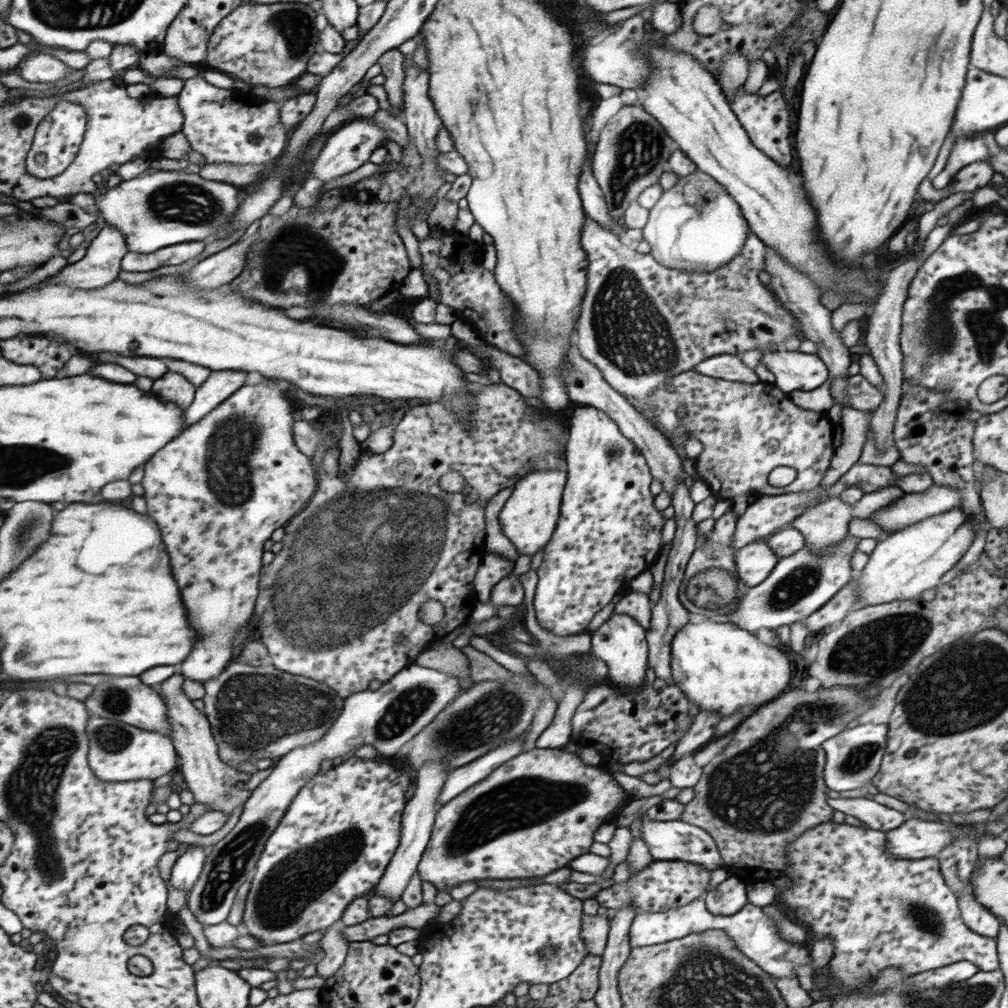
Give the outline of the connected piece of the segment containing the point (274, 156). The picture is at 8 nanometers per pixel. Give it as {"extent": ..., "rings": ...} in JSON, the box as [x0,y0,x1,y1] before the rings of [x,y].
{"extent":[178,76,291,165],"rings":[[[201,76],[185,80],[178,99],[186,118],[181,133],[187,137],[191,150],[204,156],[205,164],[272,165],[283,157],[283,152],[291,138],[291,132],[287,131],[281,123],[281,106],[277,102],[263,100],[249,91],[243,93],[243,91],[235,91],[235,89],[217,88],[206,82]]]}

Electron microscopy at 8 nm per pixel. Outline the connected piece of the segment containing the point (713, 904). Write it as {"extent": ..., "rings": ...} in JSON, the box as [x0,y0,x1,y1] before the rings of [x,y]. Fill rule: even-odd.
{"extent":[702,875,747,916],"rings":[[[730,875],[715,888],[705,892],[702,898],[712,915],[731,916],[747,904],[745,882]]]}

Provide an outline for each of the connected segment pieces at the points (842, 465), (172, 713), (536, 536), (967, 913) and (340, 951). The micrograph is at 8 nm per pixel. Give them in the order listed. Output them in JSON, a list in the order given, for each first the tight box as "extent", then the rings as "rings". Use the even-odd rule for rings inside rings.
[{"extent":[819,407,870,487],"rings":[[[853,407],[841,408],[840,426],[842,440],[835,454],[831,456],[831,464],[827,466],[819,487],[827,487],[837,482],[837,479],[851,466],[854,459],[861,454],[861,446],[865,442],[865,432],[870,426],[870,413],[855,410]]]},{"extent":[157,674,252,816],"rings":[[[175,674],[161,686],[157,686],[167,703],[169,719],[173,726],[173,742],[177,746],[177,752],[181,754],[179,777],[182,785],[186,785],[194,796],[194,802],[207,804],[213,811],[225,812],[231,816],[239,806],[249,800],[252,791],[242,786],[244,775],[233,768],[229,763],[221,759],[220,746],[216,735],[213,734],[213,726],[208,716],[193,706],[193,699],[184,692],[185,675]]]},{"extent":[498,468,565,556],"rings":[[[562,468],[529,471],[514,482],[513,491],[498,513],[498,524],[502,534],[515,547],[517,556],[533,556],[548,544],[559,518],[559,500],[563,484],[565,469]]]},{"extent":[956,880,999,938],"rings":[[[967,880],[959,891],[959,897],[956,898],[963,924],[979,936],[996,938],[999,930],[999,920],[987,907],[983,907],[979,901],[975,901],[975,895],[971,890],[973,890],[973,887]]]},{"extent":[317,928,351,979],"rings":[[[342,928],[326,930],[319,943],[323,945],[324,957],[317,964],[317,974],[329,979],[345,964],[351,942]]]}]

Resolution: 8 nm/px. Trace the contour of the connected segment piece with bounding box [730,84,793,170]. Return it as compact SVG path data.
M743 84L735 90L736 94L730 99L730 106L736 112L737 119L741 126L748 132L749 139L757 150L763 151L765 156L784 168L789 169L789 164L793 160L791 156L791 146L789 146L789 126L787 126L787 108L785 100L781 98L779 91L769 94L765 97L759 97L753 94L744 94Z

